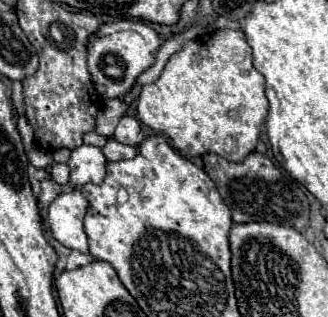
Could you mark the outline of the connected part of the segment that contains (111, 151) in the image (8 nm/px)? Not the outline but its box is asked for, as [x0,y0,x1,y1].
[102,139,136,161]

